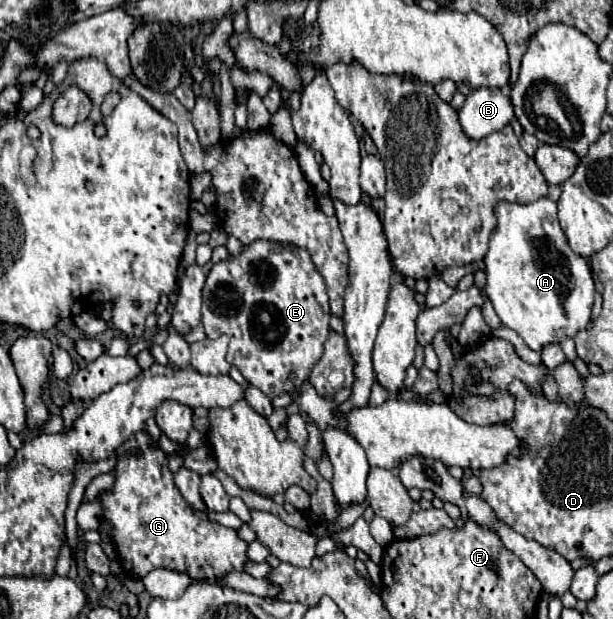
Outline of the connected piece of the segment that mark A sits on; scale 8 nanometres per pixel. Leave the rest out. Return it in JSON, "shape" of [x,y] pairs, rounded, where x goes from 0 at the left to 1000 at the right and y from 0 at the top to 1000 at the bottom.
{"shape":[[[884,318],[871,328],[816,328],[809,334],[812,367],[799,383],[799,402],[790,415],[793,425],[793,473],[803,486],[816,519],[855,544],[858,557],[871,567],[881,567],[894,554],[914,554],[917,548],[936,544],[949,535],[966,506],[969,489],[969,454],[962,428],[953,415],[940,412],[910,363],[907,328],[894,318]]]}

